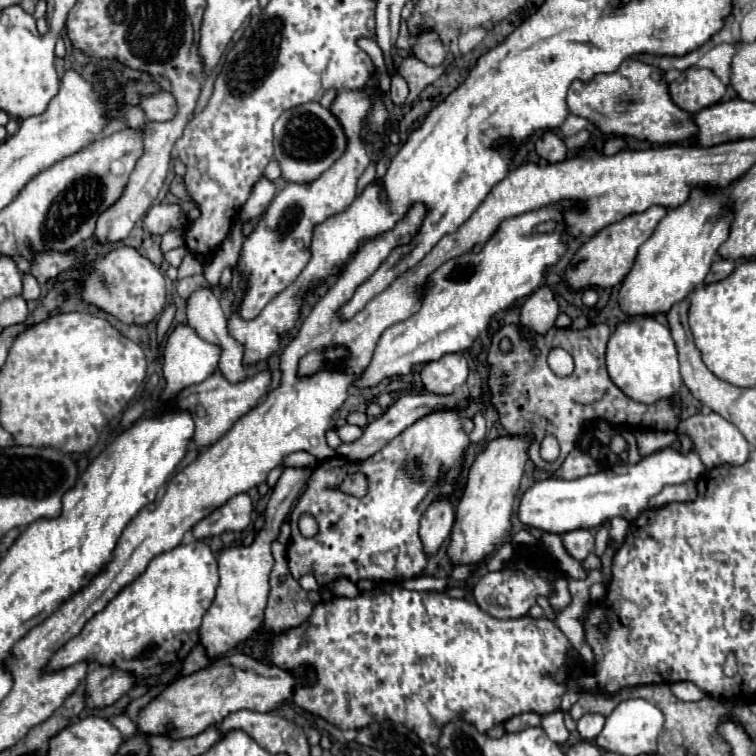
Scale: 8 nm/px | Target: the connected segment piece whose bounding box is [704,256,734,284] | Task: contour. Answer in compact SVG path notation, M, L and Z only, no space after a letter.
M716 258L714 260L714 264L712 264L712 268L710 268L710 272L708 272L708 276L704 278L704 284L712 284L712 282L720 282L720 280L724 280L726 276L730 276L732 274L732 270L734 270L734 262L732 260L726 260L726 258Z

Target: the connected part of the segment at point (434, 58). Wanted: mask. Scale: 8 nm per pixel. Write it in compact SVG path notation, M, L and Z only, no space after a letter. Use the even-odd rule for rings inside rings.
M428 30L414 40L414 54L428 66L440 66L448 54L448 48L436 38L432 30Z

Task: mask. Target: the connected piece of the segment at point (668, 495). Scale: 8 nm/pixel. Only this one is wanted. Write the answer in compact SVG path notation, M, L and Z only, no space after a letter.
M694 482L672 484L672 486L664 486L664 490L650 500L650 508L660 508L660 506L664 506L668 502L690 502L694 498L696 498Z

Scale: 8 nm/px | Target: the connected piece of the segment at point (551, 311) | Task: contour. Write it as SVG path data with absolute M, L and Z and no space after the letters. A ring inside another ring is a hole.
M540 286L524 302L520 310L520 322L536 334L546 334L554 326L558 312L560 308L554 298L554 292L548 286Z

